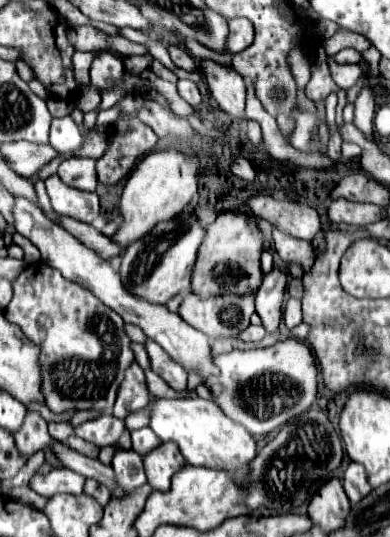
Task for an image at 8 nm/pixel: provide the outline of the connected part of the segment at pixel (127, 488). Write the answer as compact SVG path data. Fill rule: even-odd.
M116 443L112 467L116 471L116 485L118 485L112 491L114 497L122 497L122 495L126 495L126 493L130 493L130 491L134 491L134 489L138 489L140 485L146 483L142 457L136 455L132 449L122 449Z

